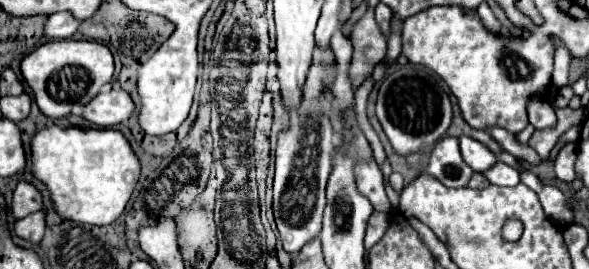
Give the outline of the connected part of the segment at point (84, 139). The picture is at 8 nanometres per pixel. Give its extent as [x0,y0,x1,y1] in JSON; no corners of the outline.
[32,126,140,226]

